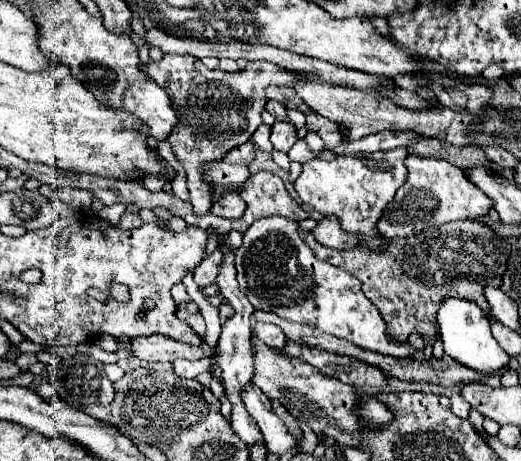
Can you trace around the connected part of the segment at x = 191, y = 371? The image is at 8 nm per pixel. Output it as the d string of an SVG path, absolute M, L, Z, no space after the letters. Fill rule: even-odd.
M212 358L194 360L194 362L176 360L176 362L174 362L174 372L176 372L178 376L184 376L184 378L196 378L200 372L210 370L214 364L215 360L212 360Z

